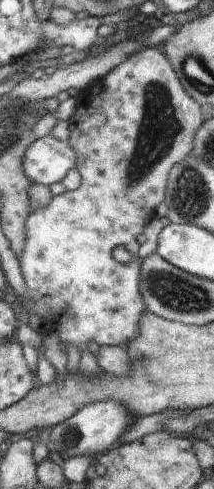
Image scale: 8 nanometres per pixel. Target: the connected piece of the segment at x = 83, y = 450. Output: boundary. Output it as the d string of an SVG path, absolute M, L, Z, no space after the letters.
M115 399L98 401L87 405L75 415L69 417L68 420L54 425L49 430L50 443L46 446L49 449L49 453L51 451L59 453L64 463L75 456L97 455L101 451L107 451L111 445L119 443L121 433L125 431L127 425L129 425L129 413L121 405L121 401L115 401Z

